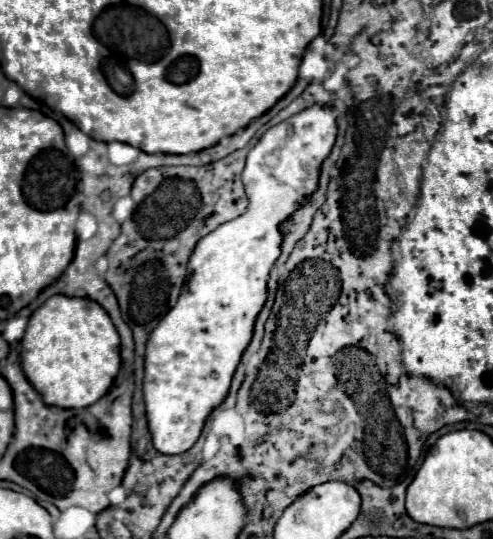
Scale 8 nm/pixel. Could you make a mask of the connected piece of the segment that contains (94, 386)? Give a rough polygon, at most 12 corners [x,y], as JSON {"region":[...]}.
{"region":[[49,297],[21,339],[47,405],[83,409],[121,367],[91,299]]}

